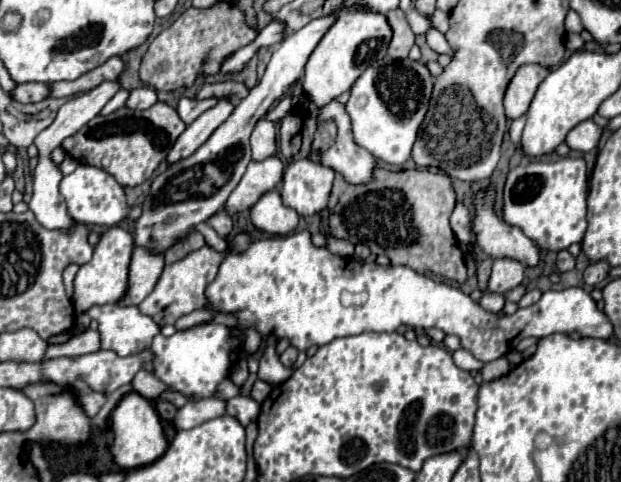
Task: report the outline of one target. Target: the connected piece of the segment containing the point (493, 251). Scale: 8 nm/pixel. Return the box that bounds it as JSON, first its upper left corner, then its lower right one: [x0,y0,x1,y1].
[472,190,542,268]

